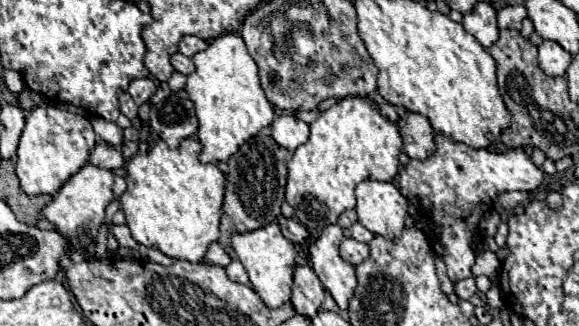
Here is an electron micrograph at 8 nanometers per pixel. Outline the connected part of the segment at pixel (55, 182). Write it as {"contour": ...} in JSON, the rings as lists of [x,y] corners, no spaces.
{"contour":[[[34,107],[18,145],[16,175],[26,195],[54,195],[76,171],[80,171],[94,149],[96,133],[86,117],[56,107]]]}

